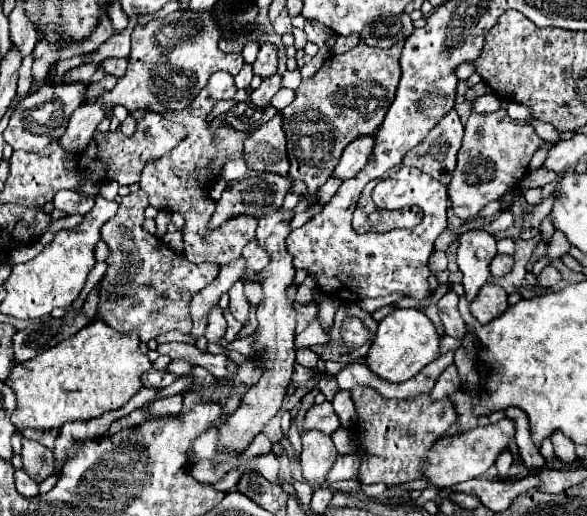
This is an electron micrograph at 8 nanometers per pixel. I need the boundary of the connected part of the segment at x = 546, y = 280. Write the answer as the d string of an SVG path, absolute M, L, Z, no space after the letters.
M545 266L543 272L537 276L537 284L543 288L553 288L553 286L557 286L559 280L561 280L561 272L553 266Z

